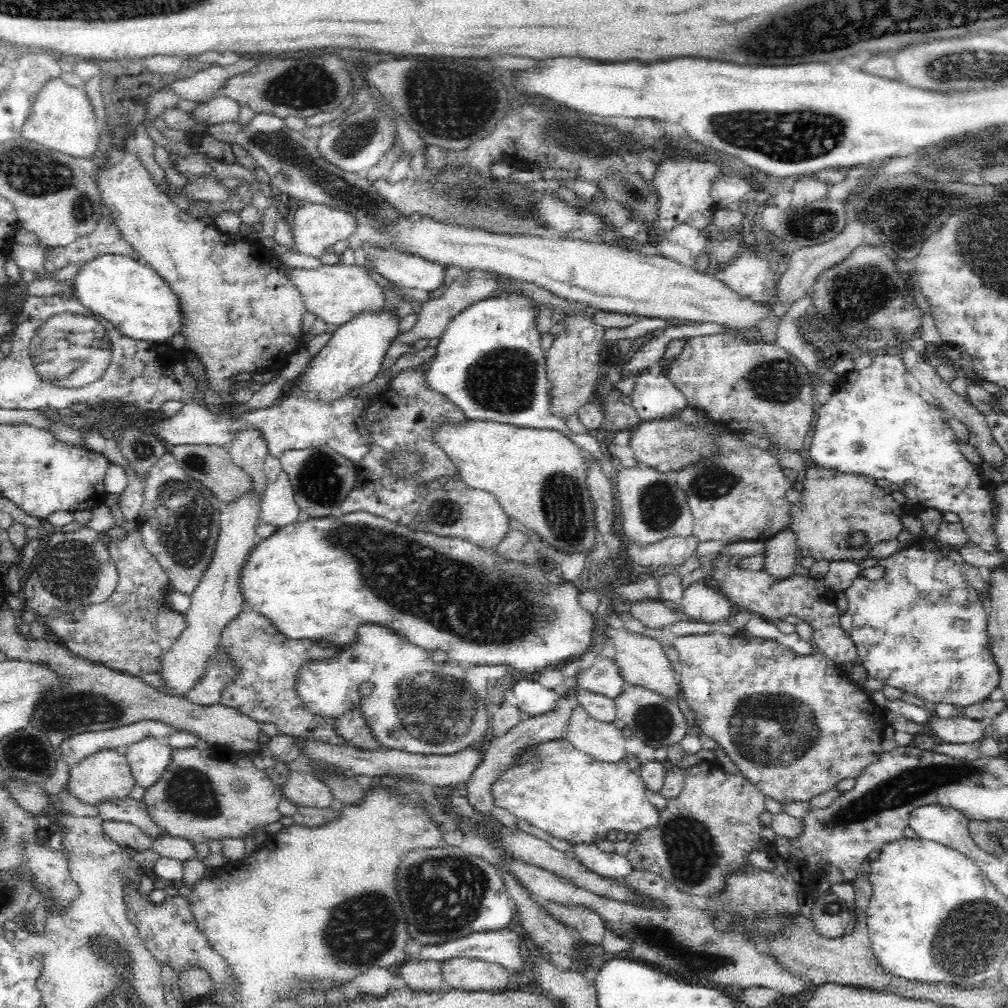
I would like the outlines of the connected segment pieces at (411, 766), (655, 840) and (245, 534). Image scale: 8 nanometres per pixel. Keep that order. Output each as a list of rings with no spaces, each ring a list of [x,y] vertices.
[[[306,741],[303,752],[312,760],[329,762],[345,772],[364,778],[391,777],[402,778],[409,782],[431,784],[437,787],[457,787],[466,784],[474,769],[481,763],[484,754],[470,747],[463,748],[451,755],[423,755],[410,754],[401,750],[390,748],[378,748],[376,750],[364,750],[348,744],[344,746],[329,745],[325,742]]]
[[[704,759],[695,765],[692,765],[690,768],[685,769],[685,783],[683,789],[680,792],[680,795],[676,798],[672,798],[667,802],[664,810],[659,812],[659,823],[652,828],[646,828],[641,833],[638,833],[632,840],[633,844],[631,845],[630,850],[627,852],[627,859],[632,863],[632,866],[636,870],[648,871],[654,874],[660,875],[664,880],[676,885],[680,891],[691,894],[694,896],[707,896],[712,898],[712,896],[718,896],[722,893],[724,887],[727,883],[727,878],[731,877],[734,873],[743,873],[745,868],[750,864],[746,860],[748,854],[752,854],[758,844],[762,850],[766,850],[766,844],[763,841],[761,835],[761,824],[760,819],[758,819],[758,814],[766,812],[766,805],[764,802],[767,800],[764,797],[764,794],[760,792],[754,786],[749,779],[744,777],[742,774],[735,775],[734,773],[729,773],[724,771],[721,766],[715,760]]]
[[[244,495],[237,501],[224,503],[220,507],[220,532],[211,565],[206,569],[204,580],[191,595],[191,605],[185,612],[186,628],[164,656],[162,668],[158,671],[165,681],[164,692],[185,695],[186,690],[204,672],[204,666],[219,646],[222,629],[242,611],[245,598],[242,595],[243,566],[252,550],[257,546],[256,527],[260,524],[260,495]]]

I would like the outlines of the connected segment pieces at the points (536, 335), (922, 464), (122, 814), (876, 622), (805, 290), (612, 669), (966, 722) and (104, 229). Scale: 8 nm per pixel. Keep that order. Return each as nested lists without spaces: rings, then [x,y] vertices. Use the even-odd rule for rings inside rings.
[[[508,292],[472,303],[450,322],[439,338],[425,376],[428,388],[449,398],[464,411],[470,421],[492,421],[524,428],[559,430],[564,436],[571,438],[574,444],[582,447],[587,455],[608,467],[607,459],[599,450],[595,437],[572,432],[564,419],[554,417],[548,411],[546,351],[540,349],[541,334],[536,326],[536,302],[527,294],[518,296]]]
[[[878,352],[872,355],[872,363],[868,367],[861,370],[850,370],[841,377],[841,383],[833,392],[831,398],[823,404],[816,413],[816,426],[814,426],[814,434],[812,436],[811,445],[807,455],[812,458],[818,466],[824,468],[830,468],[844,472],[846,474],[871,476],[872,478],[884,478],[891,484],[898,484],[900,491],[911,500],[913,504],[922,504],[926,509],[935,509],[940,513],[950,512],[959,516],[960,523],[970,537],[970,541],[974,541],[982,551],[986,553],[993,553],[998,547],[997,537],[994,530],[994,512],[993,512],[993,495],[988,493],[988,490],[984,487],[985,481],[978,475],[978,468],[974,464],[970,463],[960,452],[958,448],[958,442],[954,436],[954,429],[950,429],[950,426],[944,422],[944,420],[938,414],[938,408],[936,408],[935,402],[928,402],[924,400],[916,391],[912,390],[907,383],[905,364],[903,363],[901,355],[888,355],[884,352]]]
[[[125,797],[101,802],[97,809],[99,816],[104,820],[128,822],[135,824],[152,840],[161,837],[165,832],[154,822],[146,803],[143,800],[133,800]]]
[[[903,547],[898,552],[888,558],[870,558],[870,560],[857,561],[859,574],[853,581],[852,586],[846,590],[846,598],[848,602],[847,612],[852,616],[852,630],[848,633],[852,642],[857,649],[857,657],[862,666],[866,667],[869,672],[869,676],[872,679],[879,680],[881,683],[888,686],[899,688],[908,694],[918,696],[925,702],[932,702],[938,704],[940,702],[946,702],[946,704],[952,704],[956,709],[970,706],[970,704],[976,704],[976,702],[982,702],[984,699],[988,699],[990,693],[997,688],[998,678],[998,665],[994,662],[991,651],[990,641],[987,633],[987,614],[982,607],[982,600],[978,592],[970,587],[961,572],[962,564],[956,563],[950,560],[950,558],[944,558],[942,554],[939,554],[935,549],[926,552],[926,550],[918,550],[918,548]],[[883,564],[886,574],[880,580],[876,582],[870,582],[861,576],[861,570],[866,568],[872,568],[872,566],[878,566]]]
[[[853,220],[848,223],[843,231],[835,236],[831,241],[816,245],[802,247],[796,251],[790,252],[787,256],[787,271],[783,275],[779,275],[776,284],[776,300],[782,304],[794,304],[797,300],[809,294],[810,286],[816,280],[816,276],[834,266],[838,262],[842,262],[844,258],[848,258],[848,254],[858,245],[867,244],[863,234],[863,226],[859,220]]]
[[[598,655],[590,668],[582,669],[577,675],[577,690],[591,690],[615,699],[627,684],[613,658]]]
[[[956,713],[948,718],[933,715],[929,725],[934,734],[950,744],[970,744],[985,738],[988,722],[967,719]]]
[[[110,212],[102,214],[90,234],[78,236],[64,247],[48,247],[45,251],[45,270],[54,273],[68,264],[84,263],[102,254],[122,254],[138,260],[139,254],[125,241]]]

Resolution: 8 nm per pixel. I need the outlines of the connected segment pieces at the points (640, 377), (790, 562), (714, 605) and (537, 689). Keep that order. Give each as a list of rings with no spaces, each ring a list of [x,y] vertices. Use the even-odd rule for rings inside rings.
[[[642,370],[635,376],[633,382],[635,382],[635,387],[631,395],[632,404],[642,422],[654,419],[668,419],[677,416],[682,409],[687,407],[686,397],[676,388],[676,385],[665,373],[655,375],[649,370]]]
[[[782,530],[773,535],[766,543],[764,572],[775,582],[784,582],[792,574],[800,571],[797,557],[797,539],[794,531]]]
[[[700,580],[692,583],[681,598],[681,614],[698,623],[723,623],[730,616],[729,599]]]
[[[519,680],[514,684],[518,708],[530,716],[546,714],[556,708],[557,694],[544,688],[537,680]]]

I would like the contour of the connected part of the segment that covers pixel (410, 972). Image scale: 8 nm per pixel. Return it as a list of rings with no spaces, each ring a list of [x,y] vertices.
[[[408,960],[395,970],[398,976],[406,981],[409,991],[416,994],[434,994],[442,992],[444,988],[442,963],[436,960],[416,962]]]

